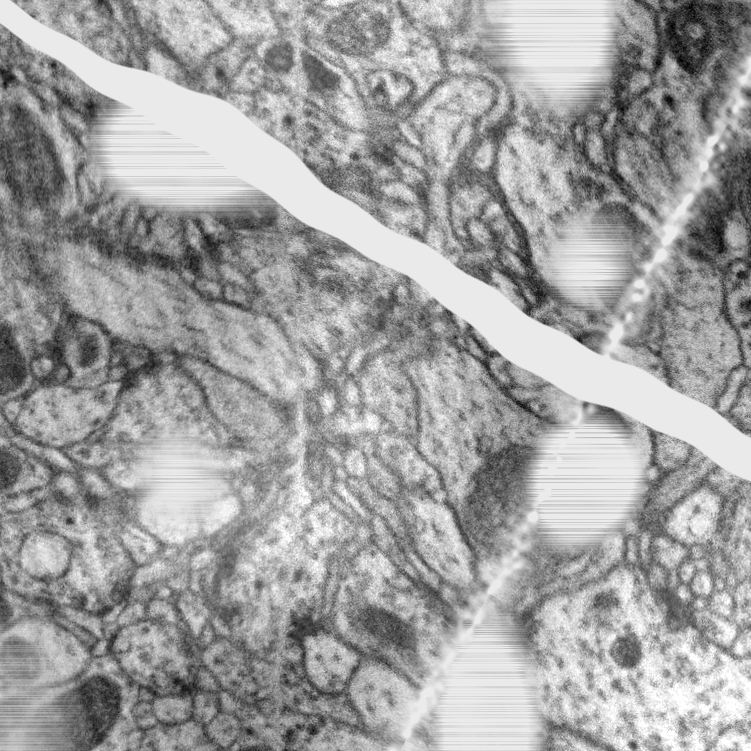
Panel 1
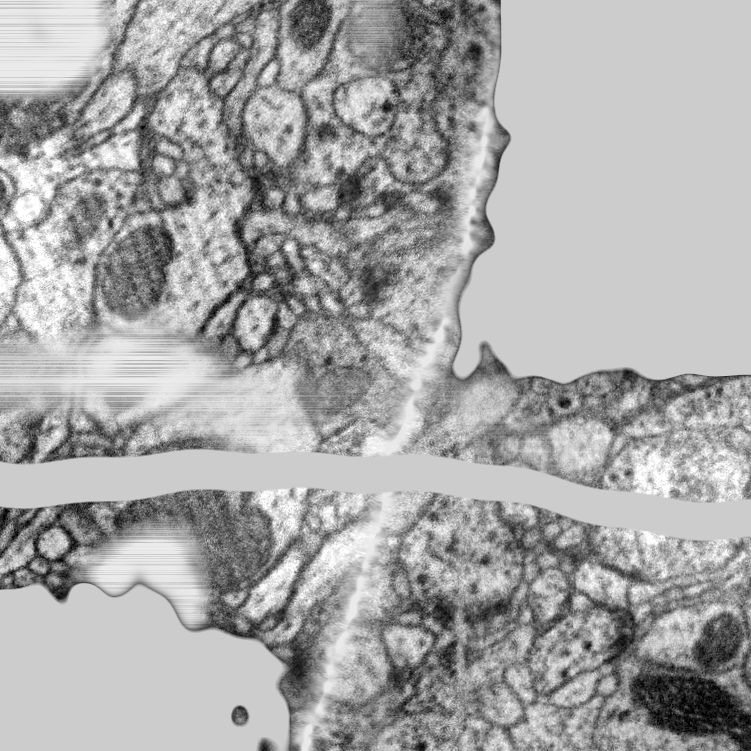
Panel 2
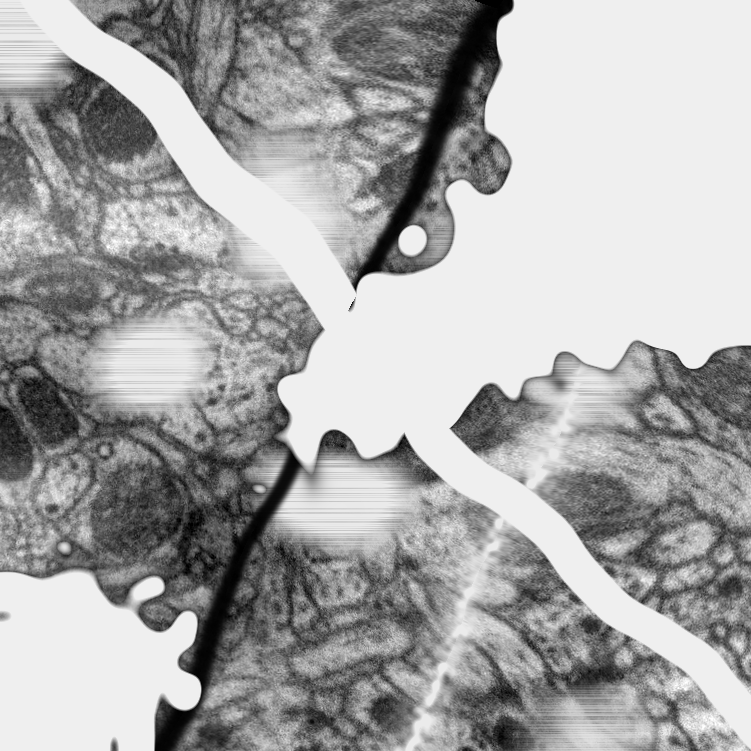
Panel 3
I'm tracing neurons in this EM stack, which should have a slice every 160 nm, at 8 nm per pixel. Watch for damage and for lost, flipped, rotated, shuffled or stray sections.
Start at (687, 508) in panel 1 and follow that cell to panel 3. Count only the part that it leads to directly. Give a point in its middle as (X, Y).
(694, 540)

